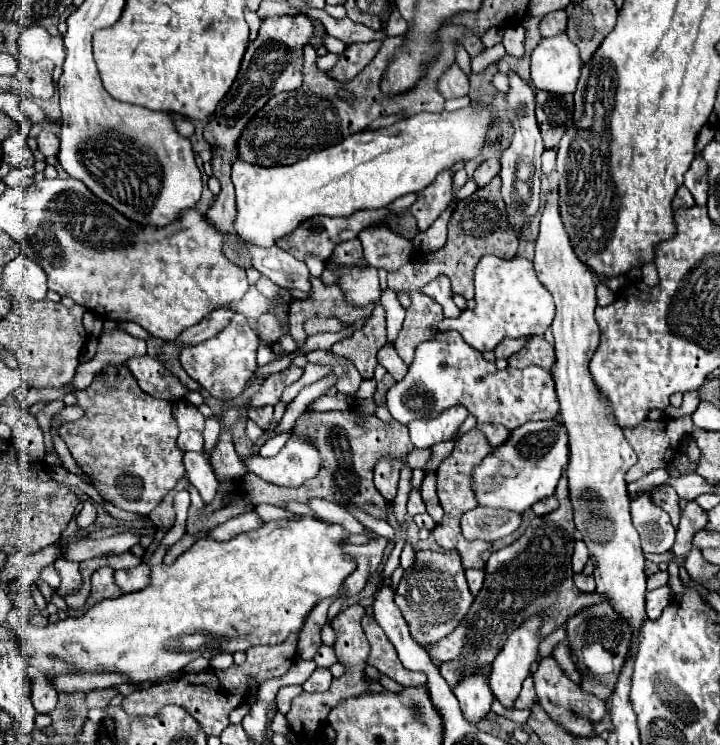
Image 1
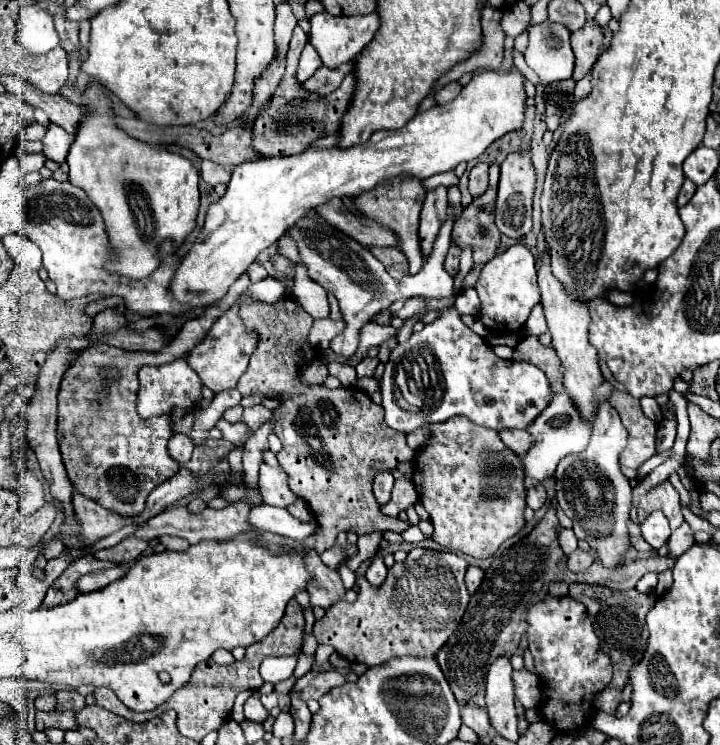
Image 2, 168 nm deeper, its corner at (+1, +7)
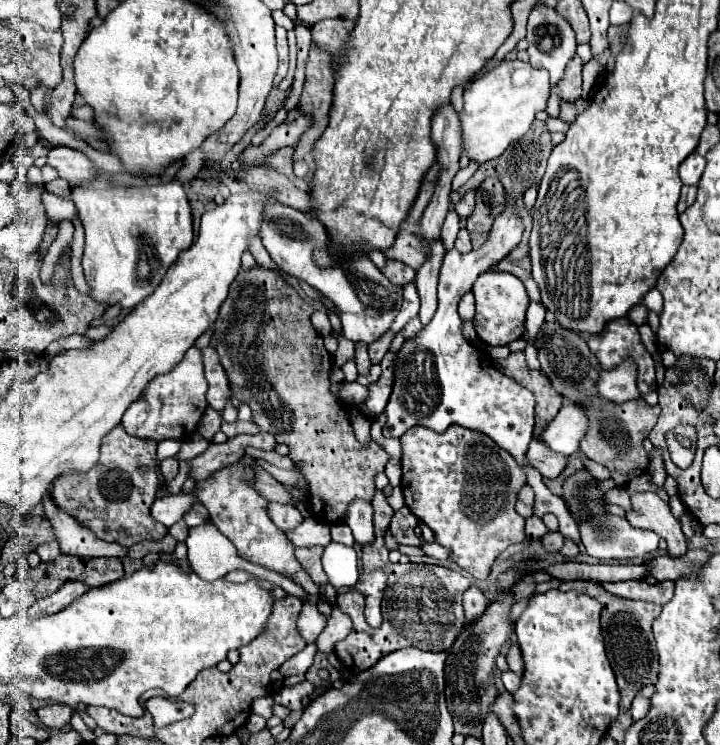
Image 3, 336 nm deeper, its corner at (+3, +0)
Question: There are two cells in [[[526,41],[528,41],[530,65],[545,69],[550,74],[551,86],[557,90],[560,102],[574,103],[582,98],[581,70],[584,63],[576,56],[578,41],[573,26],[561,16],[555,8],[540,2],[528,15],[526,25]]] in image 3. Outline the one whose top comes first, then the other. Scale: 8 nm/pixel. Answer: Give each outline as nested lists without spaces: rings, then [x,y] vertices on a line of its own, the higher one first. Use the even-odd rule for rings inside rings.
[[[540,2],[528,15],[526,41],[530,65],[545,69],[550,74],[551,86],[556,87],[558,81],[563,78],[569,61],[576,57],[578,41],[573,26],[555,8],[552,9],[545,2]]]
[[[576,56],[569,61],[563,78],[558,81],[554,89],[557,90],[560,102],[574,103],[582,98],[582,76],[581,70],[584,63]]]

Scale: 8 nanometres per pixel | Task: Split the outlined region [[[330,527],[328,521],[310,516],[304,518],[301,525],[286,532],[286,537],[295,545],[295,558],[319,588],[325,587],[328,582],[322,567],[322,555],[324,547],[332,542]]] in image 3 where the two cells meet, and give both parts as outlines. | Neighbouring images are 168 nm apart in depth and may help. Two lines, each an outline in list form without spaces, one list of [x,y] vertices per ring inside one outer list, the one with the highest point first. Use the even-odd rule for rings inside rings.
[[[310,516],[304,518],[301,525],[286,532],[286,537],[293,542],[295,548],[310,548],[313,546],[327,547],[332,542],[331,524],[326,520]]]
[[[320,546],[296,548],[295,550],[295,558],[297,558],[305,572],[311,576],[313,583],[317,584],[319,588],[325,587],[325,584],[328,582],[322,567],[323,553],[324,548]]]

